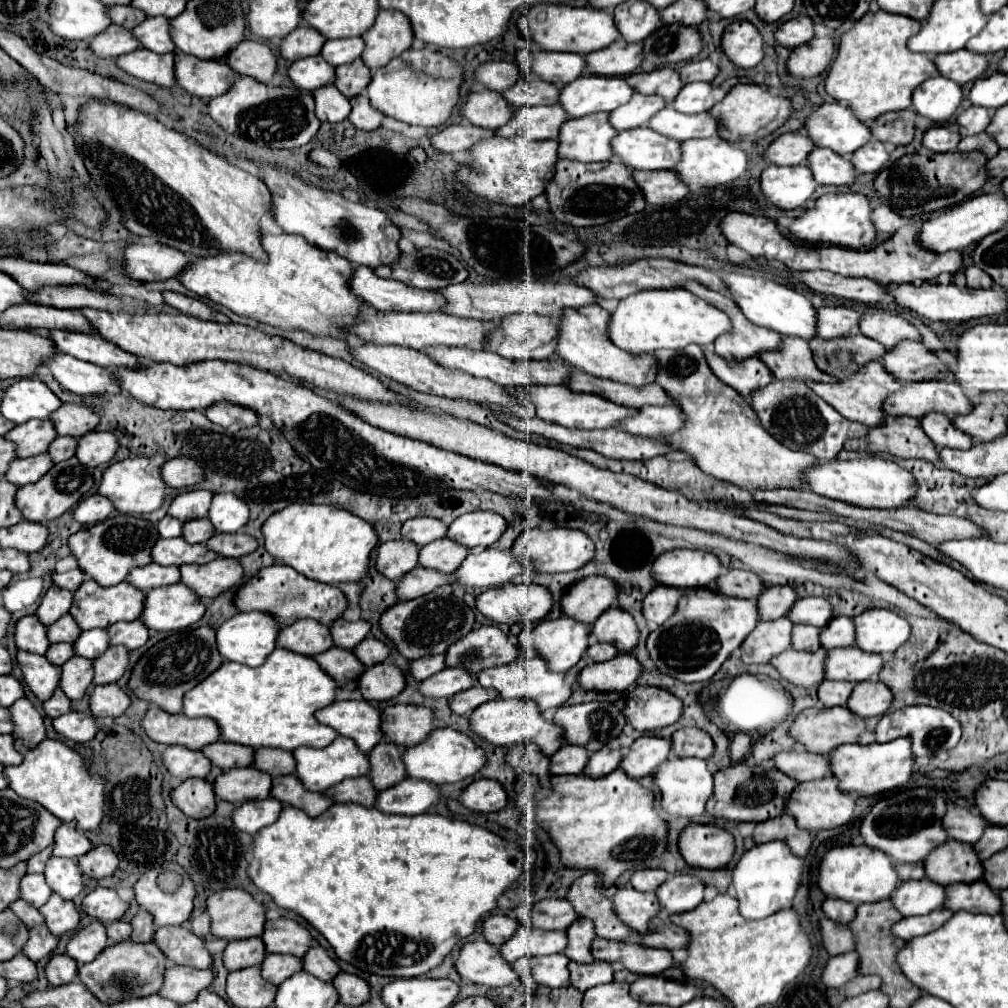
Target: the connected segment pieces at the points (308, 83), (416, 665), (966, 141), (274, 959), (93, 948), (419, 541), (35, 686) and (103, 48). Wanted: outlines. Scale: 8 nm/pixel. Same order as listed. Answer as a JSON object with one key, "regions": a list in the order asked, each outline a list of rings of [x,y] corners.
{"regions":[[[[322,55],[316,57],[304,57],[290,65],[288,79],[294,83],[294,87],[304,91],[314,91],[316,87],[324,87],[334,81],[334,67],[328,65]]],[[[434,655],[434,657],[410,661],[410,675],[416,681],[424,681],[442,669],[444,669],[444,655]]],[[[974,135],[974,137],[962,137],[962,143],[958,143],[958,151],[982,151],[986,157],[994,157],[998,153],[998,145],[986,135]]],[[[266,955],[260,965],[260,975],[272,985],[280,985],[298,971],[302,971],[302,959],[292,955]]],[[[92,921],[88,927],[78,929],[74,933],[74,937],[68,941],[66,945],[66,953],[78,963],[90,963],[96,959],[96,955],[108,945],[108,937],[106,937],[106,929],[104,923],[100,921]]],[[[414,517],[402,525],[402,537],[414,541],[418,547],[446,537],[446,531],[448,525],[434,517]]],[[[18,651],[16,661],[22,669],[24,683],[30,687],[30,691],[40,701],[46,701],[58,687],[60,667],[52,667],[44,655],[34,655],[28,651]]],[[[110,25],[106,27],[106,31],[102,31],[102,35],[94,37],[88,43],[88,47],[98,57],[118,57],[118,55],[138,49],[140,43],[132,35],[132,31],[118,27],[118,25]]]]}

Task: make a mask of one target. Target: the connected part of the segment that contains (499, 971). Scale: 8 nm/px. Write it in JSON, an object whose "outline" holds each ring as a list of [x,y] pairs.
{"outline":[[[472,941],[462,945],[454,969],[462,979],[486,987],[510,985],[510,975],[518,977],[510,963],[506,963],[496,947],[486,941]]]}

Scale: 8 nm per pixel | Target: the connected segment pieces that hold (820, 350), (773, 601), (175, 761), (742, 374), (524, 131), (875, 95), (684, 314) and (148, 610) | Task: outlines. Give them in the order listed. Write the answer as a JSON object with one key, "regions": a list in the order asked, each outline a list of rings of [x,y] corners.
{"regions":[[[[860,333],[852,337],[814,339],[810,341],[810,347],[818,369],[840,381],[848,379],[862,365],[880,359],[886,353],[886,347]]],[[[772,585],[772,587],[766,587],[758,597],[758,611],[762,611],[764,621],[772,621],[788,615],[796,599],[798,599],[798,593],[792,587]]],[[[180,745],[166,747],[162,753],[162,763],[174,779],[206,777],[212,767],[210,761],[202,755],[202,751],[190,751]]],[[[706,349],[706,359],[714,375],[726,385],[734,387],[742,397],[750,397],[750,391],[766,387],[770,381],[774,381],[772,371],[758,357],[744,361],[726,361],[712,353],[712,349]]],[[[560,105],[550,107],[520,107],[514,111],[512,119],[496,129],[496,135],[514,137],[522,135],[526,139],[558,139],[558,129],[566,121],[566,111]]],[[[868,11],[840,37],[838,55],[824,81],[826,93],[852,107],[862,123],[870,123],[888,111],[908,109],[912,105],[912,91],[924,83],[928,75],[936,73],[936,65],[928,55],[912,53],[906,47],[906,41],[918,29],[920,21],[910,17],[890,15],[886,11]]],[[[686,289],[640,291],[622,299],[610,319],[612,343],[632,355],[654,353],[660,349],[682,349],[690,343],[708,345],[724,333],[730,333],[730,319]]],[[[176,583],[148,591],[140,619],[148,629],[176,631],[196,623],[204,611],[206,607],[196,593],[182,583]]]]}

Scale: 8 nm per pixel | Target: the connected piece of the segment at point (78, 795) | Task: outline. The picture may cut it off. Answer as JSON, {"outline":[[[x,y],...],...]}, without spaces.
{"outline":[[[44,739],[38,747],[24,753],[24,761],[18,767],[4,767],[8,787],[24,799],[30,799],[46,807],[60,821],[74,821],[78,831],[96,829],[104,815],[104,779],[86,773],[82,769],[80,755],[62,741]]]}

